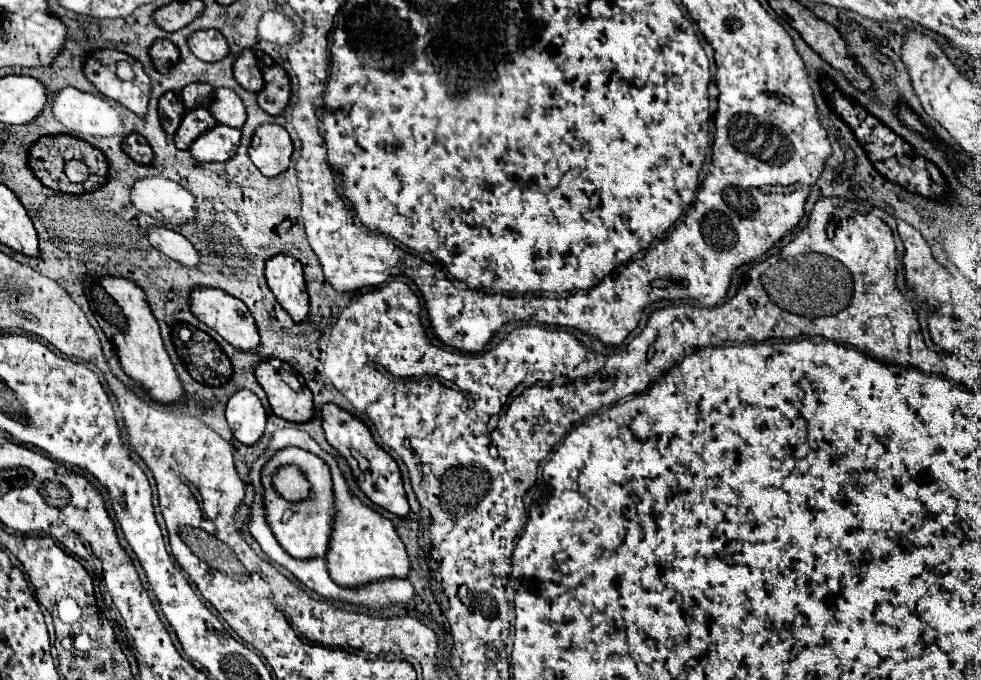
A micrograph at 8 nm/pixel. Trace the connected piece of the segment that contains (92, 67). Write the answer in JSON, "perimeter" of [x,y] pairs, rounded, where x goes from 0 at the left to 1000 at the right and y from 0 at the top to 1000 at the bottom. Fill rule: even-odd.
{"perimeter":[[[96,74],[86,91],[86,112],[104,135],[108,144],[114,144],[135,162],[141,171],[149,168],[153,144],[153,115],[135,82],[120,74]],[[118,91],[130,91],[137,100],[137,118],[126,121],[118,112]]]}

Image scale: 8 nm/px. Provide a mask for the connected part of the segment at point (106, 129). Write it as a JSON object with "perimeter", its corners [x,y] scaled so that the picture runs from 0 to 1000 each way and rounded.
{"perimeter":[[[73,126],[57,135],[53,168],[75,197],[116,200],[124,194],[122,168],[106,144]]]}

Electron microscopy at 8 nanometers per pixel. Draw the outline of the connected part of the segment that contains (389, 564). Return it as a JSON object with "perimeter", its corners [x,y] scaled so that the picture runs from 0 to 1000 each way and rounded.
{"perimeter":[[[338,694],[340,706],[340,771],[336,785],[332,829],[336,849],[343,859],[353,865],[363,865],[373,856],[391,850],[414,850],[418,841],[418,826],[410,794],[406,791],[400,768],[385,756],[383,750],[369,741],[357,726],[353,703],[349,694]]]}

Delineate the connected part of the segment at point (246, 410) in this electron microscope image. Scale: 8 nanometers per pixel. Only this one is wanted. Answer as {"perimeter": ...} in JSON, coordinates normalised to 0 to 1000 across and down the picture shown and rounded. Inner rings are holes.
{"perimeter":[[[245,574],[232,585],[230,618],[247,653],[259,653],[269,635],[271,606],[255,574]]]}

